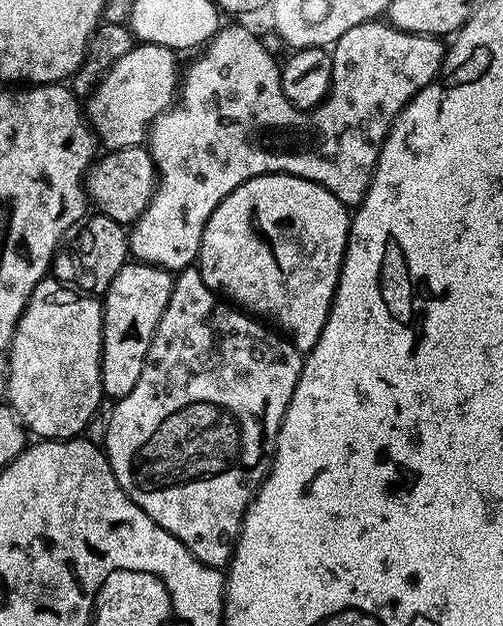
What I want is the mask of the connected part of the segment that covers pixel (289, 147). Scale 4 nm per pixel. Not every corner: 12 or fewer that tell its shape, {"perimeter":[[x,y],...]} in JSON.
{"perimeter":[[385,19],[331,47],[296,109],[281,65],[218,29],[154,119],[130,254],[200,258],[215,207],[290,173],[360,205],[447,48]]}

